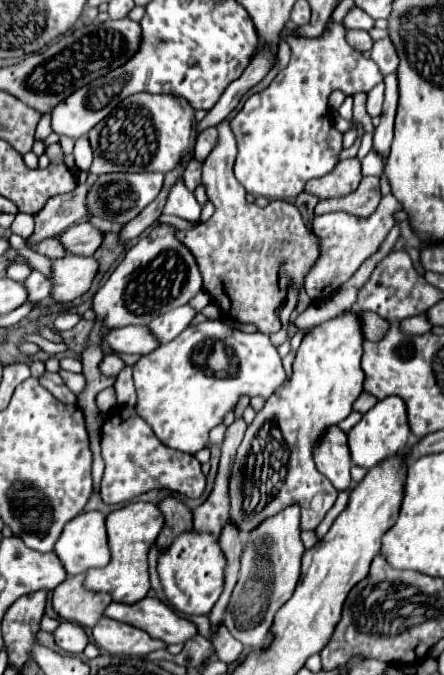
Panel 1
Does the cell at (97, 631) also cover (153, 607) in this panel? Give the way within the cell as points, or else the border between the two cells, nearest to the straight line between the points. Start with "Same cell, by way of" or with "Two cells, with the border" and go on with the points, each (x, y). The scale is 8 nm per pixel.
Two cells, with the border (104, 617), (113, 618), (114, 620), (136, 626), (140, 630), (145, 630), (152, 638), (161, 640), (167, 645)

